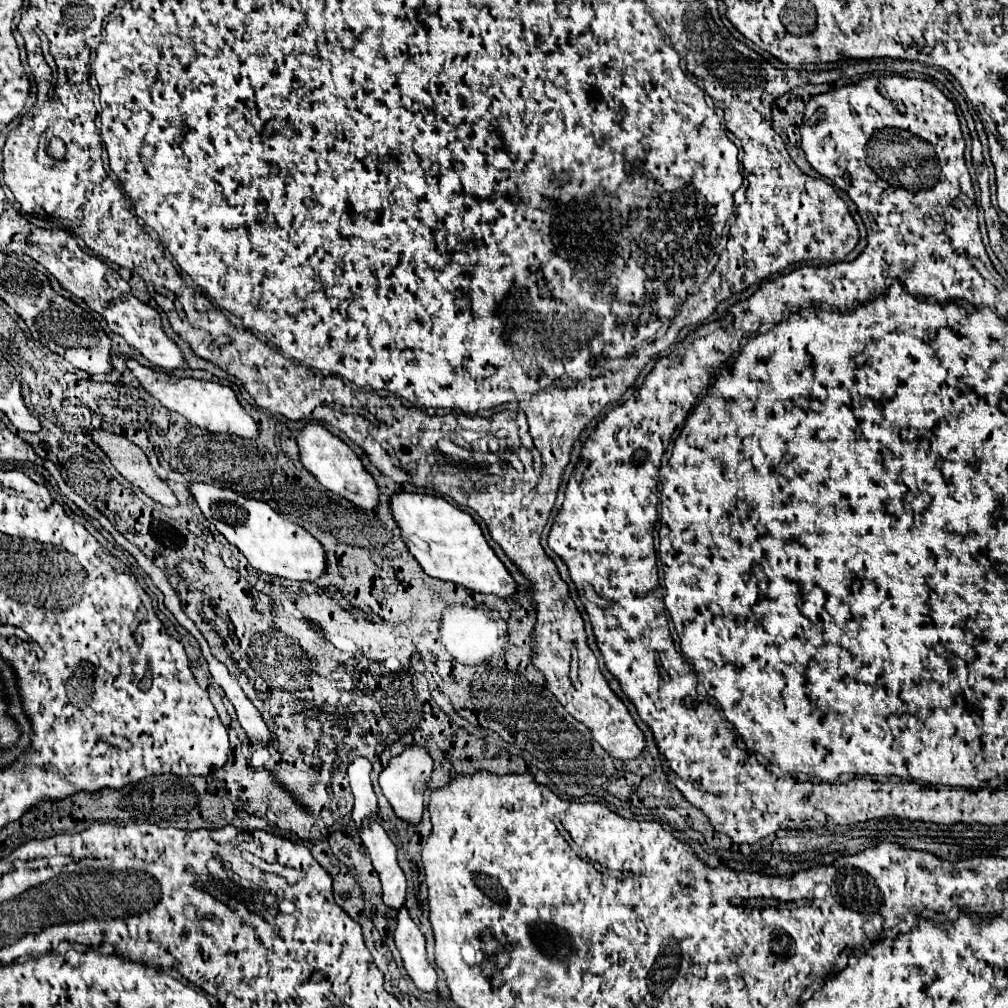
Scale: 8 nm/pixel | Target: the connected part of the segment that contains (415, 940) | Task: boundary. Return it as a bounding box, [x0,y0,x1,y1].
[394,909,436,991]

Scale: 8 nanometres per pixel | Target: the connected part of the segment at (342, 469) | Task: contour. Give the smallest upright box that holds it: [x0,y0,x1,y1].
[296,425,378,509]

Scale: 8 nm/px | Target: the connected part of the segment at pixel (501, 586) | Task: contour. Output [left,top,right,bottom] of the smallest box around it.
[390,491,514,599]

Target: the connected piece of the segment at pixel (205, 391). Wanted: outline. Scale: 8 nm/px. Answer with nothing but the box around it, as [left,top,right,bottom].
[126,359,258,439]

